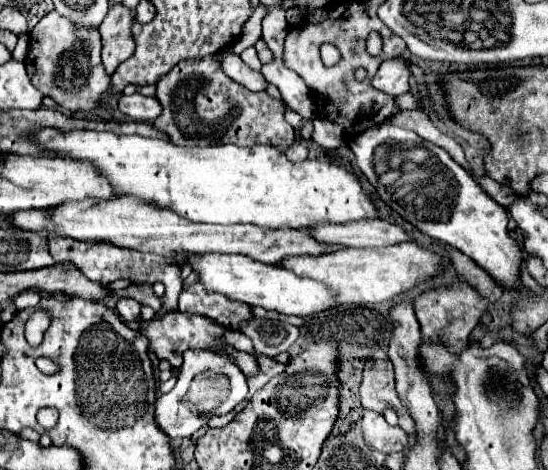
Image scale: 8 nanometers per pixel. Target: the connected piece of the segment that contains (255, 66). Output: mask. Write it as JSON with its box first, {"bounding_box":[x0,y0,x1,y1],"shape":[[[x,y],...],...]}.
{"bounding_box":[240,47,262,72],"shape":[[[248,47],[240,57],[242,57],[242,61],[244,61],[252,71],[260,72],[262,63],[260,62],[260,59],[258,59],[258,55],[256,55],[256,49],[254,49],[254,47]]]}

